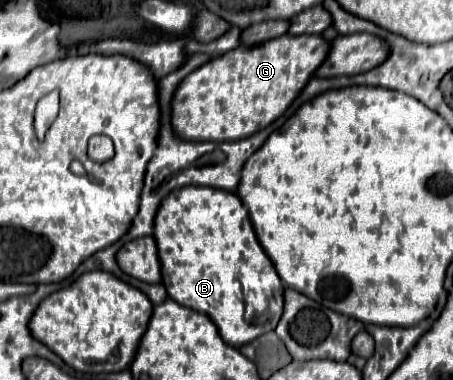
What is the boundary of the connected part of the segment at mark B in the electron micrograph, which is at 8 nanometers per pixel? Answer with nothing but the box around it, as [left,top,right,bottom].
[153,186,283,348]

